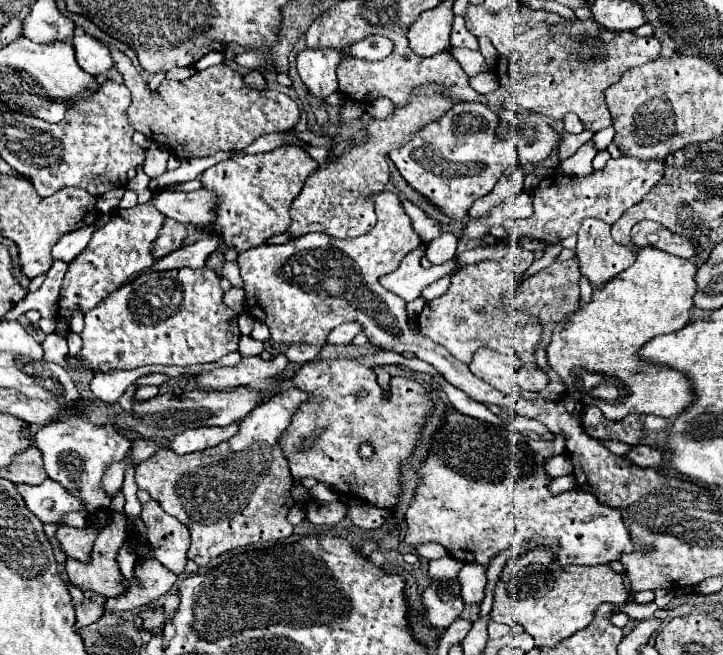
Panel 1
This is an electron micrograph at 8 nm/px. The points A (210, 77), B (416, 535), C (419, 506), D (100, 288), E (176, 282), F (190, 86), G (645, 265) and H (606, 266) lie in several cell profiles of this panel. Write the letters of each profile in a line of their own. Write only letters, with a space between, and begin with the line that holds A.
A F
B C
D
E
G
H

